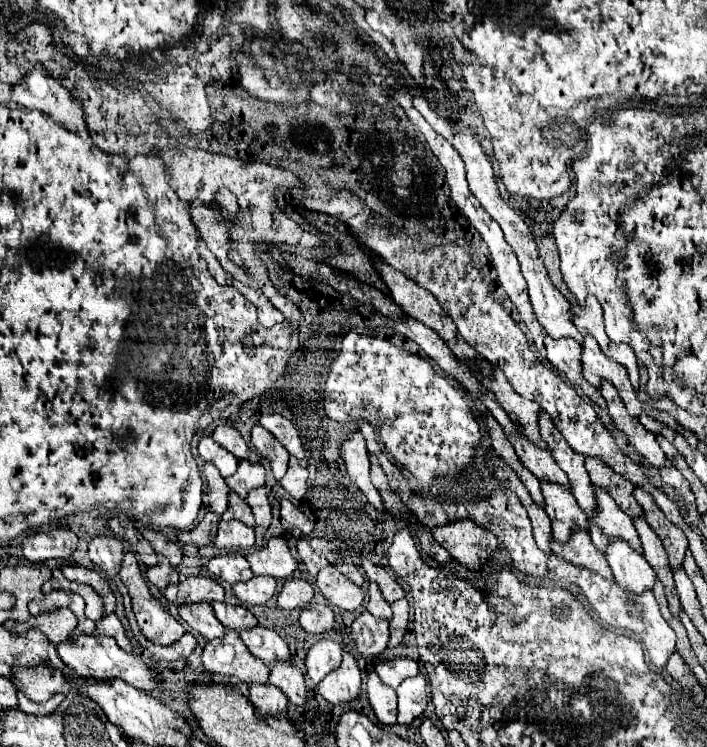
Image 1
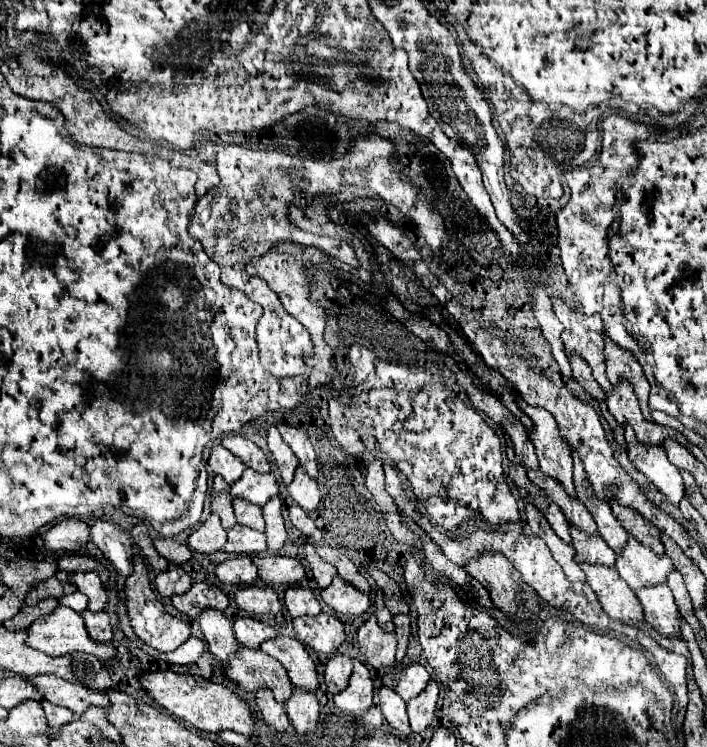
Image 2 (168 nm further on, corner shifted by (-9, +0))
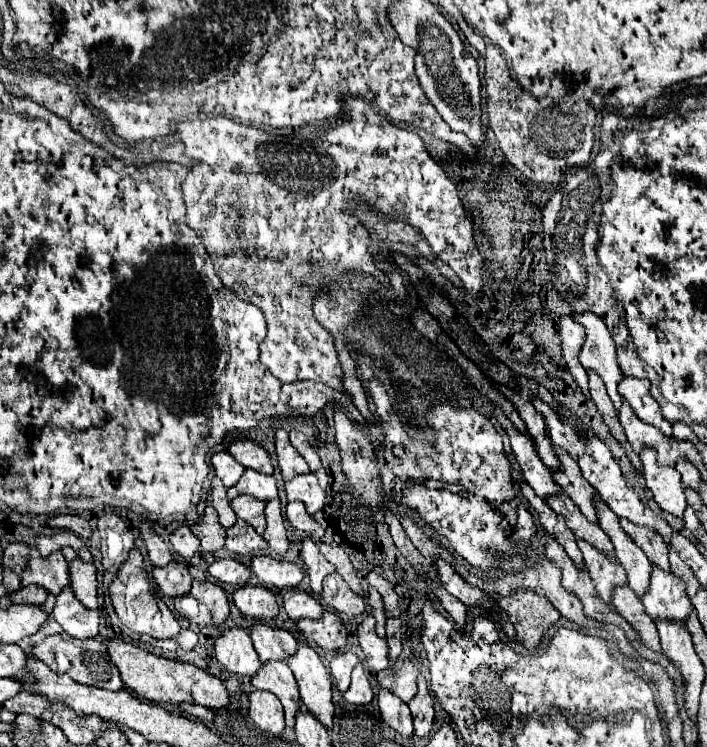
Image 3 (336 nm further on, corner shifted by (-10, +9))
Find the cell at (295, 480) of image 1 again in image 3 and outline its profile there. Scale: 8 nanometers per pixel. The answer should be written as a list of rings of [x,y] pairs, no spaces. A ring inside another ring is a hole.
[[[314,473],[296,475],[292,481],[288,481],[286,495],[288,495],[288,501],[302,501],[310,515],[320,511],[324,507],[324,499],[326,499],[326,493],[318,485],[318,479]]]

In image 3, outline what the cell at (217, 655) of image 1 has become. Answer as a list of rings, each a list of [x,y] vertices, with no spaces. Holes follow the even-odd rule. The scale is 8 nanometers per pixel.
[[[284,661],[264,663],[258,669],[258,673],[252,675],[252,685],[254,689],[272,691],[280,699],[280,703],[284,705],[286,727],[288,731],[292,731],[294,715],[296,715],[296,709],[300,707],[300,695],[298,695],[298,685],[290,667]]]

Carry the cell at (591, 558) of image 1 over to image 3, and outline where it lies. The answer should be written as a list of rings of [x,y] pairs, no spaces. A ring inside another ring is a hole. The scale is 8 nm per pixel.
[[[628,585],[616,587],[612,593],[612,607],[638,631],[640,639],[654,651],[660,653],[660,639],[658,639],[658,631],[654,621],[646,615],[638,595],[634,595],[634,591],[630,591]]]

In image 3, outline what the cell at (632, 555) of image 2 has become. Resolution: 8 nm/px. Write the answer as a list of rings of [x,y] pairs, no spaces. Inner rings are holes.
[[[652,565],[650,587],[646,595],[640,597],[646,613],[656,619],[672,619],[672,621],[686,621],[690,613],[690,599],[686,595],[686,583],[678,579],[672,571],[662,571],[660,567]]]

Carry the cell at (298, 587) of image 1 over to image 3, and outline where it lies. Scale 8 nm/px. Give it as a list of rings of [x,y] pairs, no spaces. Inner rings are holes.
[[[288,589],[284,595],[284,609],[288,613],[290,619],[302,619],[302,617],[310,617],[310,619],[318,619],[324,611],[324,607],[316,601],[314,595],[302,591],[302,589]]]

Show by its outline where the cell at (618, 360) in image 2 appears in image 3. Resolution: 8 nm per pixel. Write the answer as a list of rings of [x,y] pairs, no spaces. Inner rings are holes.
[[[624,377],[618,383],[618,391],[622,397],[628,399],[628,403],[632,405],[634,413],[648,425],[658,427],[664,435],[672,435],[672,425],[670,421],[666,421],[660,413],[658,403],[652,399],[650,395],[650,381],[648,379],[634,379],[634,377]]]

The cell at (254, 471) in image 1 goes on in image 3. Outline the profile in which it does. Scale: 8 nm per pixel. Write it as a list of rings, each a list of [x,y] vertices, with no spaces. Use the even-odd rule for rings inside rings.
[[[246,469],[244,475],[240,477],[240,481],[228,489],[228,499],[234,499],[236,495],[242,495],[242,493],[252,495],[262,501],[270,501],[270,499],[278,497],[276,479],[274,479],[274,475],[262,475],[260,471]]]

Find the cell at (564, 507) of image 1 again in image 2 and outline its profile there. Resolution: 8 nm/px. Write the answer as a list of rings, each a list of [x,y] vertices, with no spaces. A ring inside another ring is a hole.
[[[571,528],[573,546],[577,552],[577,562],[589,562],[589,564],[603,564],[609,568],[615,568],[615,554],[613,550],[601,540],[601,536],[585,536],[583,532],[577,532],[577,528]]]

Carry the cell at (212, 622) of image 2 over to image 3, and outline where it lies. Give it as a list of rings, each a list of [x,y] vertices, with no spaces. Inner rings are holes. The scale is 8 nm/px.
[[[224,627],[214,641],[214,653],[230,673],[254,675],[260,669],[250,635],[242,627]]]

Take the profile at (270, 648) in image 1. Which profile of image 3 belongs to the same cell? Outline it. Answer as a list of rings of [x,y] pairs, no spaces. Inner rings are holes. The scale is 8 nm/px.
[[[298,641],[298,651],[290,655],[286,663],[296,675],[304,705],[316,715],[320,723],[324,723],[330,729],[332,715],[334,715],[332,679],[326,667],[322,665],[322,659],[318,657],[318,653],[306,641]]]

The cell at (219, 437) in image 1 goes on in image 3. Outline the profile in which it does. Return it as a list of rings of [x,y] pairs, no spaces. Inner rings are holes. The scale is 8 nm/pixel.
[[[236,439],[230,443],[228,451],[234,455],[234,459],[244,465],[244,467],[250,467],[250,469],[256,469],[260,473],[266,473],[270,475],[272,473],[272,461],[270,461],[270,455],[268,451],[258,445],[256,441],[250,441],[250,439]]]

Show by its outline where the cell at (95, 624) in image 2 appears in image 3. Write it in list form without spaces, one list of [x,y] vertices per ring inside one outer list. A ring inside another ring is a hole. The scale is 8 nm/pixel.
[[[64,587],[62,593],[56,597],[54,619],[62,625],[62,629],[68,635],[74,635],[76,639],[94,639],[94,637],[98,637],[100,611],[82,607],[82,603],[74,597],[70,587]]]

